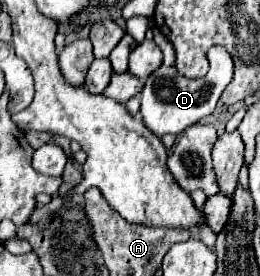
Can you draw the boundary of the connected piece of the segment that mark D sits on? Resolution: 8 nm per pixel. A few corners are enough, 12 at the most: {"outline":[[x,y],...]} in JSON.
{"outline":[[154,28],[164,62],[142,90],[140,114],[160,138],[214,112],[232,58],[214,46],[208,74],[178,76],[172,44]]}

